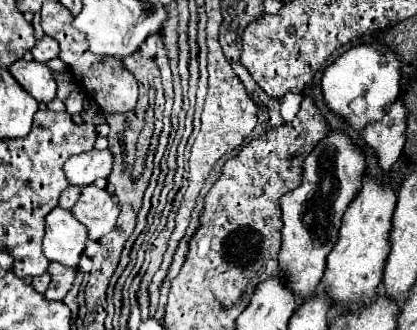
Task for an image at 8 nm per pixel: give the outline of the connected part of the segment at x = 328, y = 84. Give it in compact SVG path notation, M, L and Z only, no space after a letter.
M356 46L344 52L322 76L322 96L326 108L340 116L350 128L362 132L368 124L382 120L390 104L398 98L400 60L386 46Z

